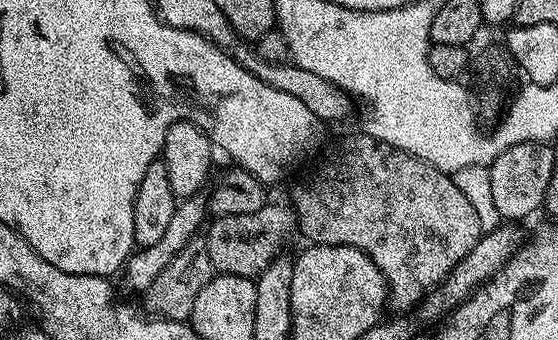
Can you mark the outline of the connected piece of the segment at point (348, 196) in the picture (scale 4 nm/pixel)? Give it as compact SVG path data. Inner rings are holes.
M359 135L359 137L350 137L303 185L298 185L294 189L294 201L292 208L298 214L298 226L300 233L307 237L307 242L315 245L351 245L360 251L364 251L376 263L376 267L384 275L386 288L388 290L388 301L392 306L395 305L398 311L410 311L415 308L425 298L426 294L436 288L442 281L445 281L453 268L461 260L465 259L470 251L475 247L478 240L483 237L484 232L481 229L480 221L476 217L476 210L468 201L468 196L454 182L453 176L448 173L442 173L439 169L432 167L400 151L393 149L388 143L378 141L375 137Z

